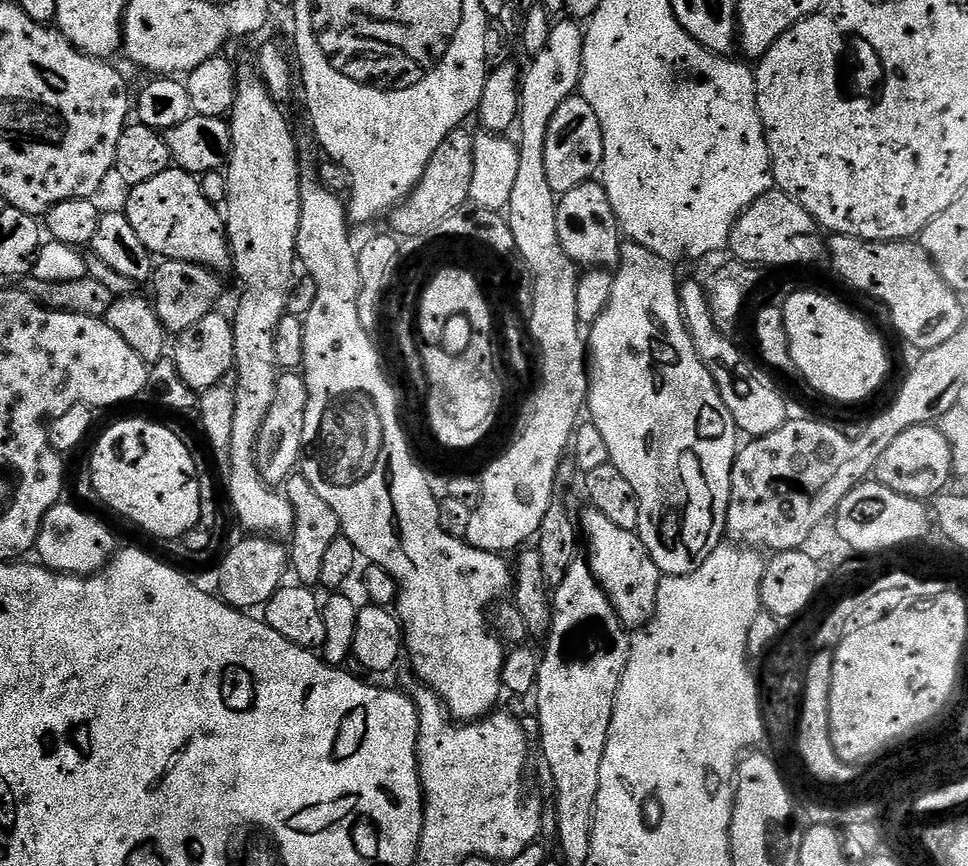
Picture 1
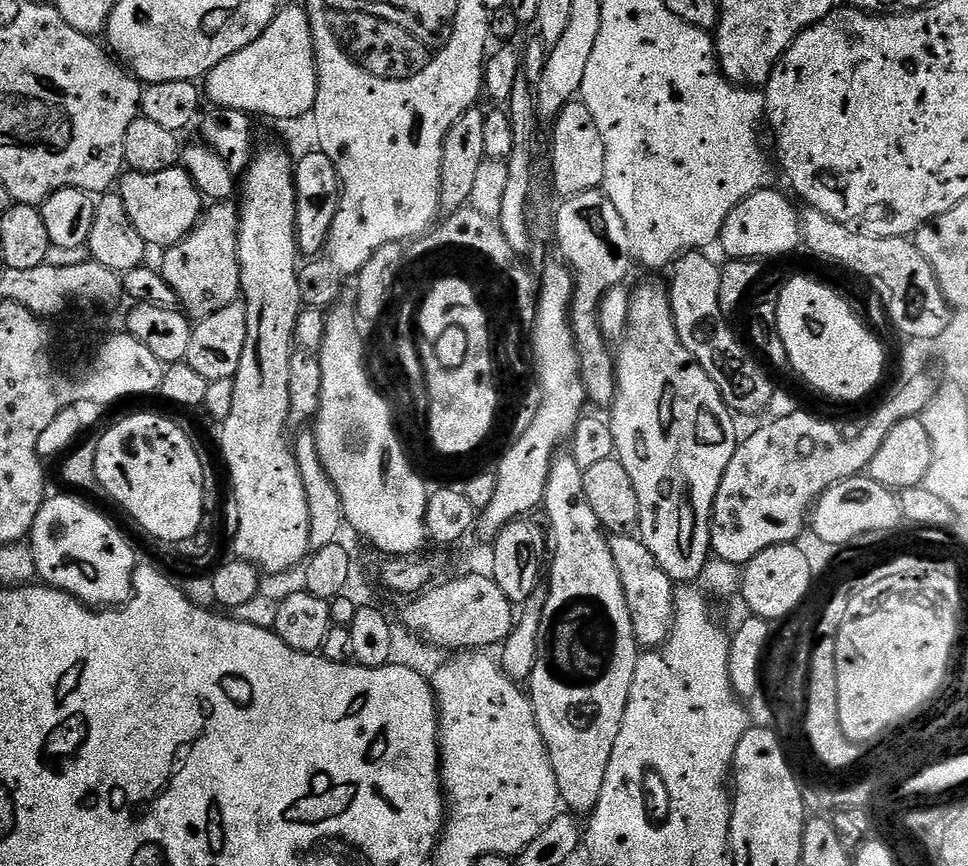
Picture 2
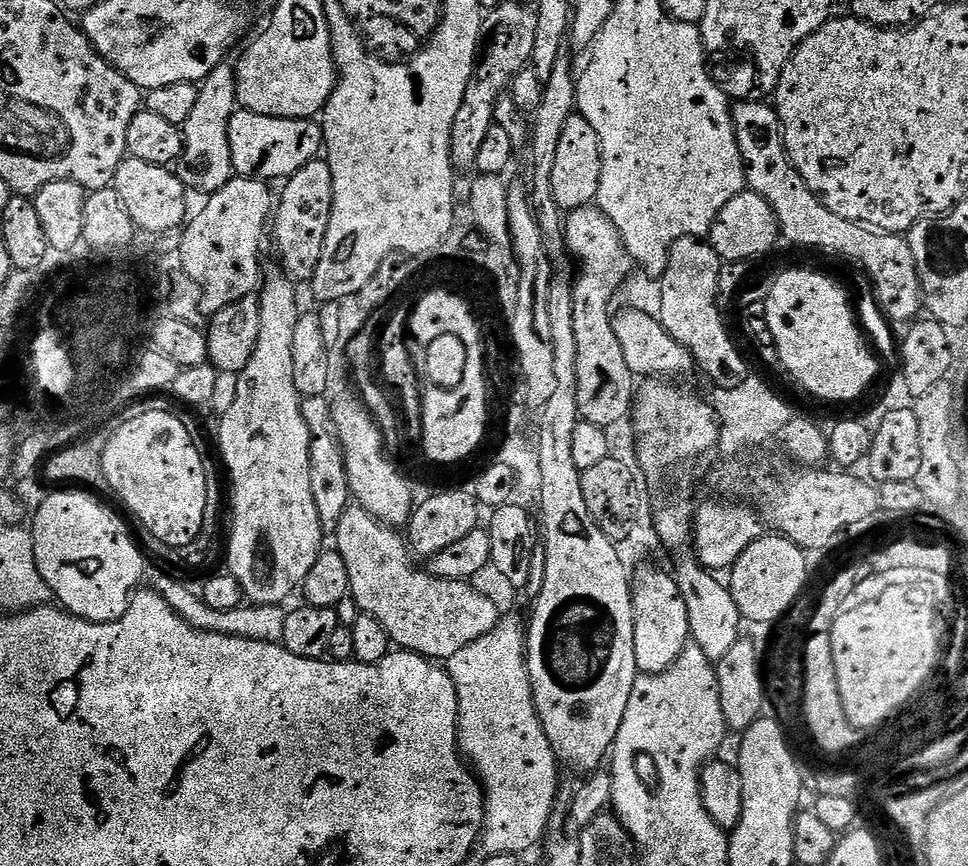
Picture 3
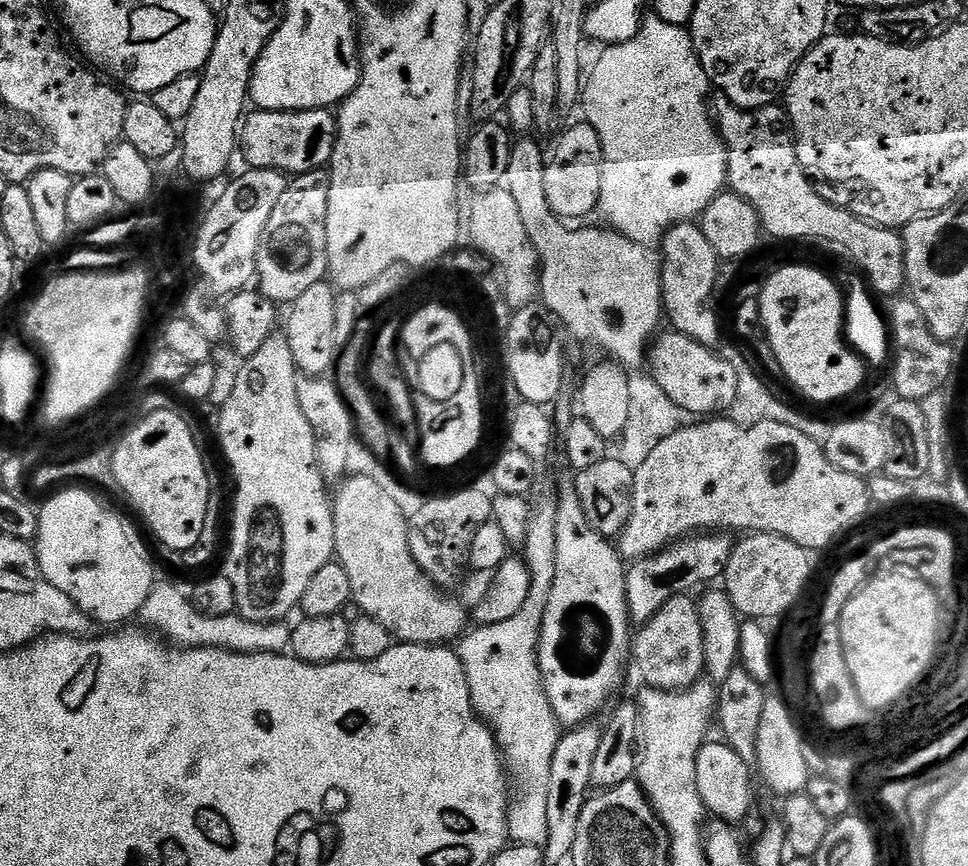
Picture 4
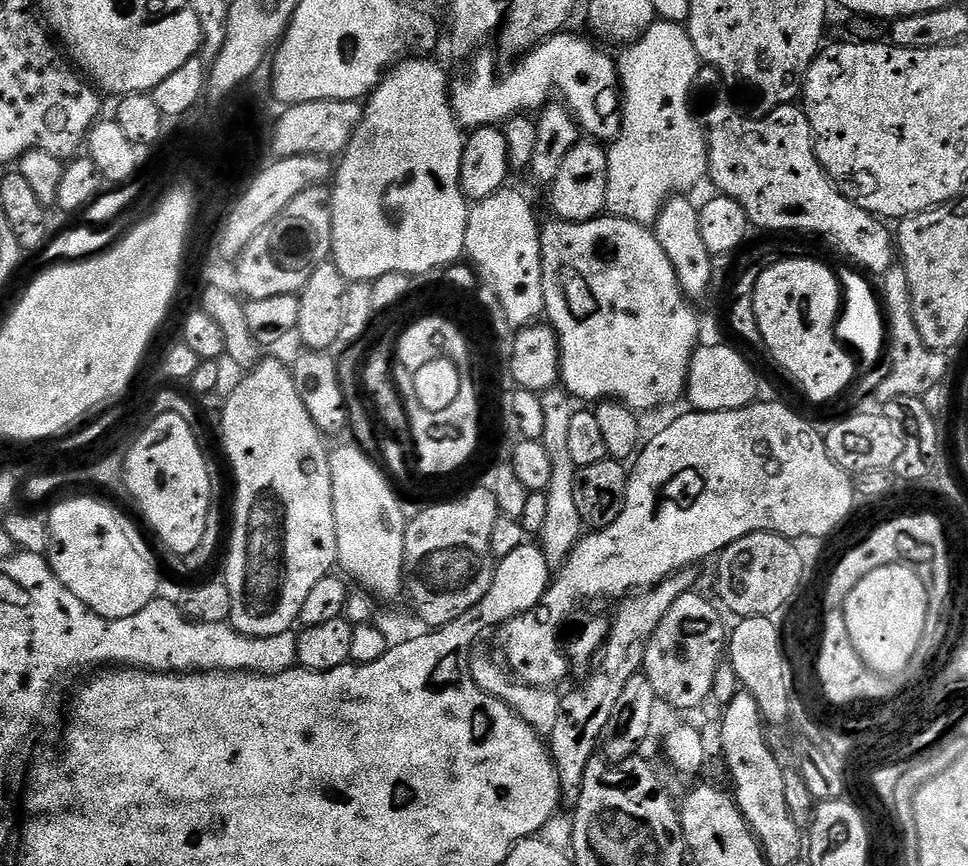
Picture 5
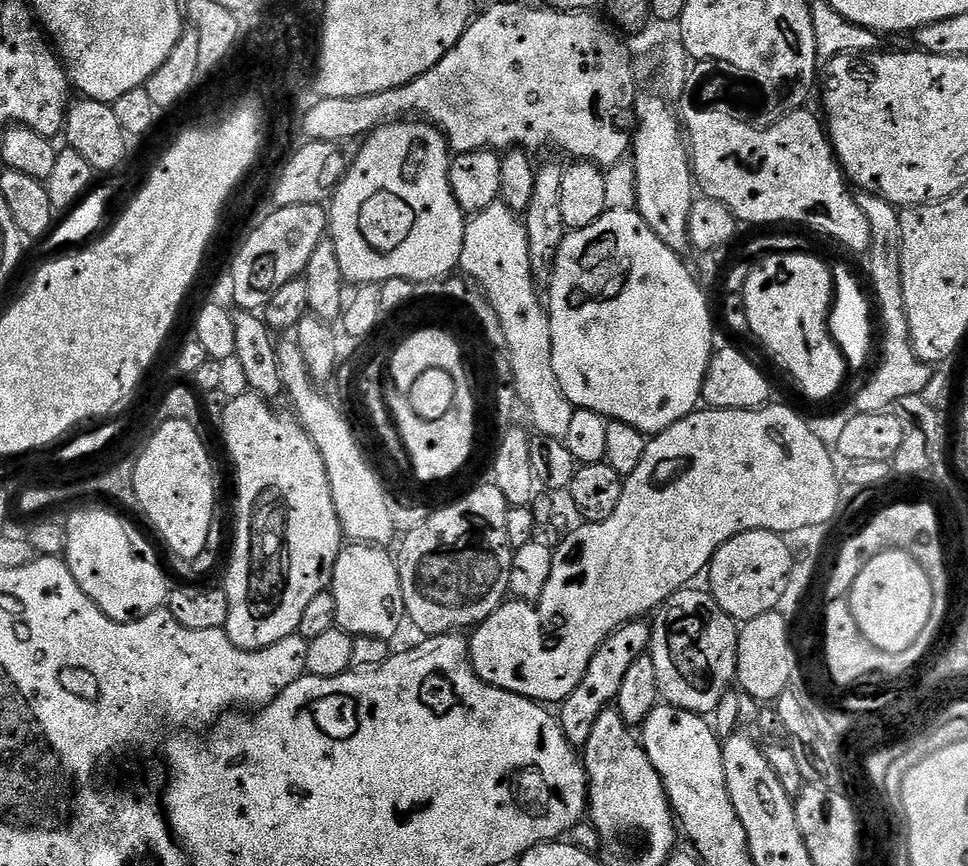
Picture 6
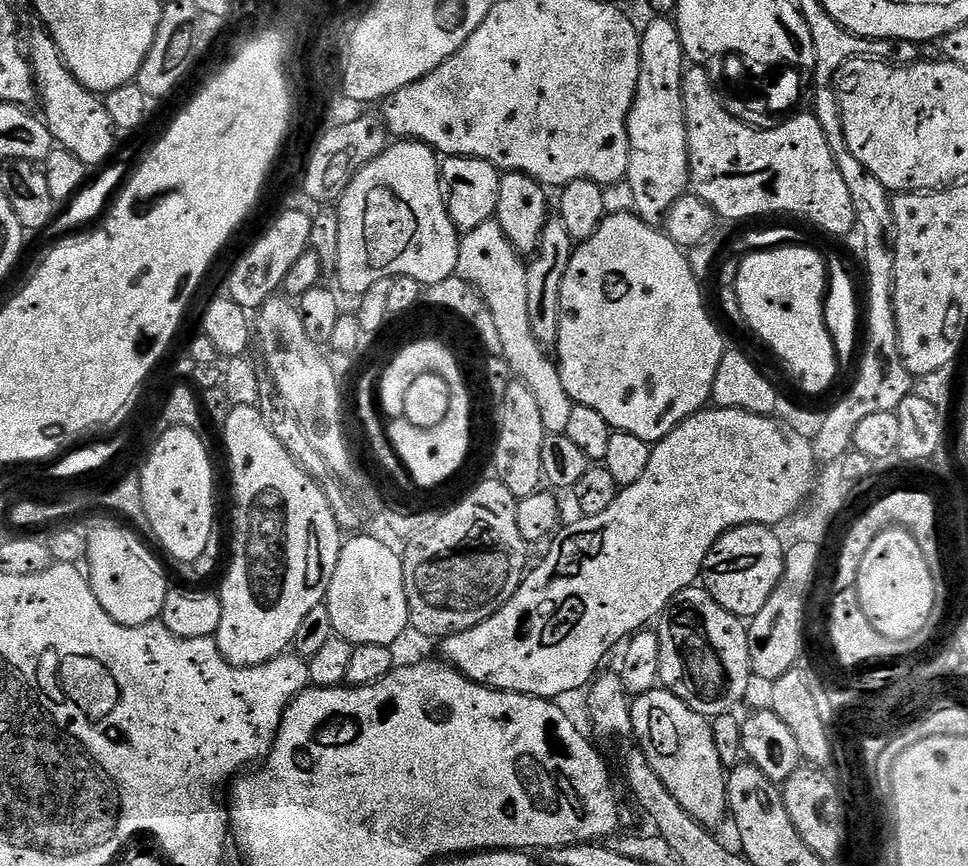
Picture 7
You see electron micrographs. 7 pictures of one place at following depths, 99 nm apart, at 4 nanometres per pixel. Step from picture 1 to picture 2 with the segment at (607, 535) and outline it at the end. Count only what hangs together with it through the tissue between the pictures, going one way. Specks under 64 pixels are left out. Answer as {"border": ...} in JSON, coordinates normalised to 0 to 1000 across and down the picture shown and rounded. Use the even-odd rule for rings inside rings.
{"border":[[[633,618],[628,630],[647,688],[647,700],[653,710],[657,742],[662,749],[673,751],[690,733],[696,701],[696,672],[656,618]]]}

